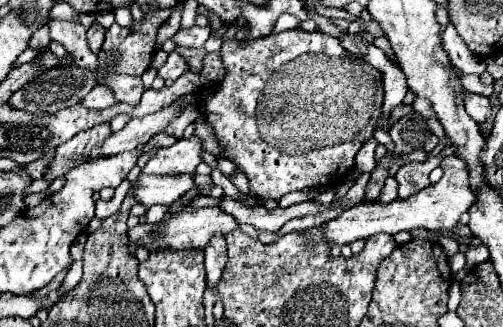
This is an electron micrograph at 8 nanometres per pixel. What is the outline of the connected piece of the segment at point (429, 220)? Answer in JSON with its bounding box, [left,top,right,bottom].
[321,155,475,247]

